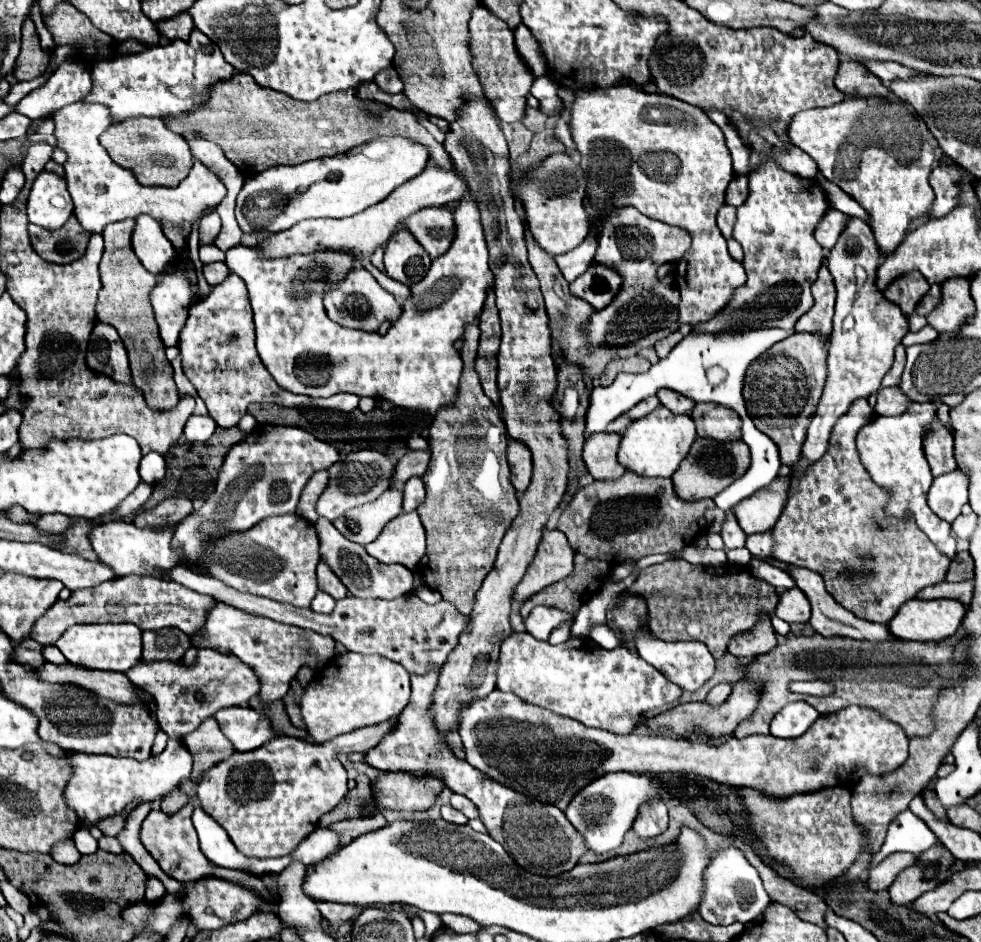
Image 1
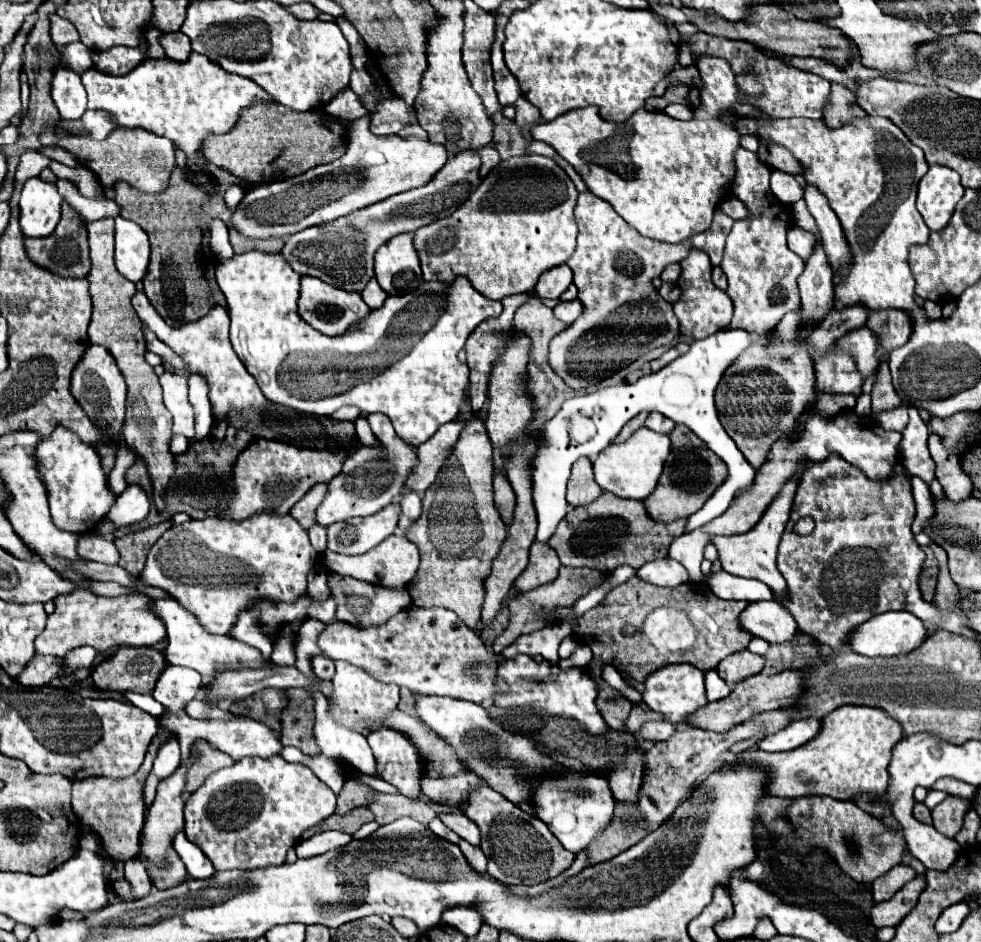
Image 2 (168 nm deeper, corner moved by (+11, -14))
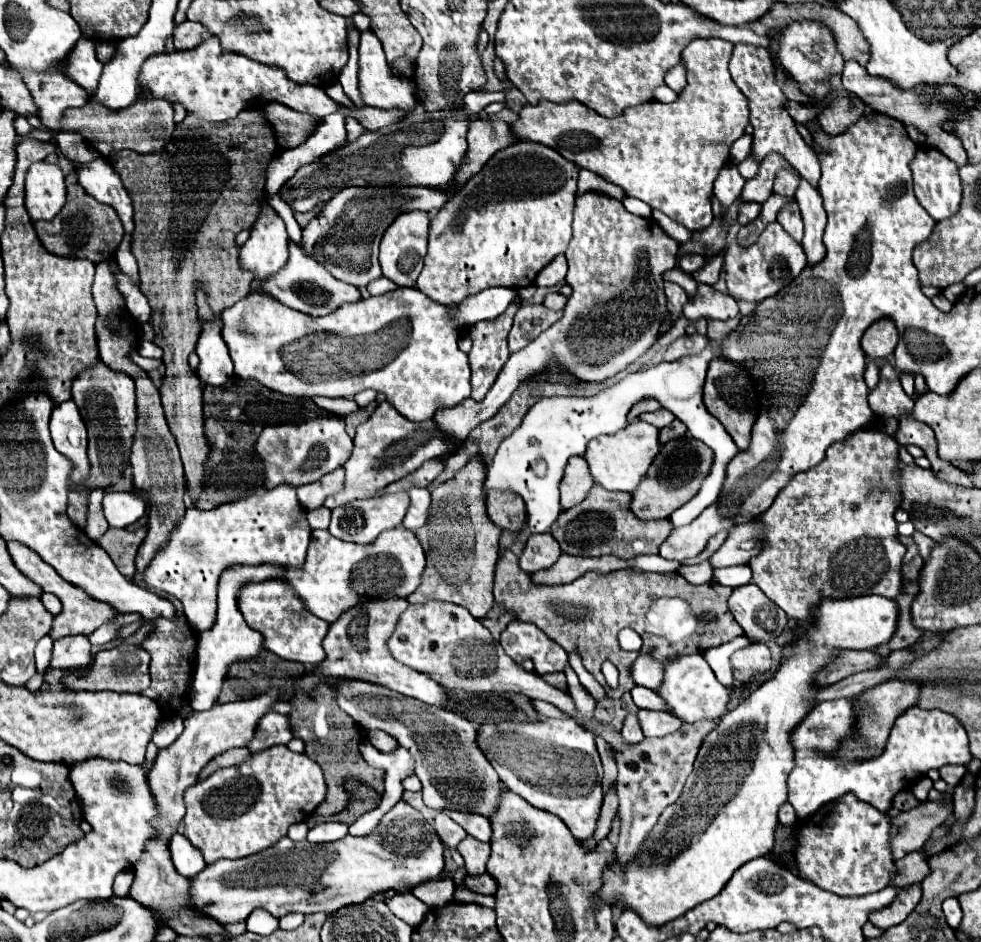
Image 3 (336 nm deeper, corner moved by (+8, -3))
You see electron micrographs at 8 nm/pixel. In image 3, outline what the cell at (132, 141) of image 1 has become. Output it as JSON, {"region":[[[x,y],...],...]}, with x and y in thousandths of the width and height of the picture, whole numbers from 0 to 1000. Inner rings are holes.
{"region":[[[143,99],[139,109],[135,109],[128,116],[120,116],[120,118],[112,118],[104,114],[100,107],[92,105],[86,114],[65,118],[63,139],[82,139],[86,148],[90,150],[90,154],[94,154],[106,167],[122,158],[135,158],[143,162],[163,160],[175,145],[177,118],[169,105],[159,105],[153,99]]]}

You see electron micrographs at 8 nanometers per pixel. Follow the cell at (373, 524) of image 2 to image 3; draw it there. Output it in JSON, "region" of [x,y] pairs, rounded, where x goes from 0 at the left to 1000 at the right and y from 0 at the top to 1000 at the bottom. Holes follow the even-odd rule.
{"region":[[[402,523],[402,525],[387,525],[377,530],[361,530],[349,538],[338,540],[338,553],[336,553],[336,566],[349,574],[359,576],[379,576],[389,564],[402,562],[410,555],[414,542],[418,538],[416,523]]]}

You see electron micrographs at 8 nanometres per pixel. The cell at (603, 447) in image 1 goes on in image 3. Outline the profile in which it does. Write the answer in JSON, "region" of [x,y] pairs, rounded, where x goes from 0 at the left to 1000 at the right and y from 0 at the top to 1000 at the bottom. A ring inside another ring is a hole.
{"region":[[[583,485],[575,498],[575,506],[571,511],[571,536],[573,540],[581,540],[589,536],[603,517],[603,506],[599,504],[599,494],[595,485]]]}

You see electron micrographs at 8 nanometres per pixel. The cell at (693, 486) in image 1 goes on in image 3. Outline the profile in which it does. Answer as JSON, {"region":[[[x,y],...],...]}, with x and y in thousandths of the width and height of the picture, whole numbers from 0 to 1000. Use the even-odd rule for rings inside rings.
{"region":[[[695,464],[681,468],[675,472],[673,481],[665,489],[665,496],[652,511],[652,515],[644,521],[642,542],[654,551],[681,551],[695,534],[705,530],[709,521],[714,519],[714,513],[718,511],[718,504],[722,504],[722,494],[726,492],[726,477],[714,470],[705,464]]]}

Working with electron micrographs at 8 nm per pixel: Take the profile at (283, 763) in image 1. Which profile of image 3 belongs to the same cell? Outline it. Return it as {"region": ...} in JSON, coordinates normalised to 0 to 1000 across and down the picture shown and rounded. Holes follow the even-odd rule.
{"region":[[[290,791],[261,799],[245,814],[220,818],[188,842],[188,889],[214,918],[222,912],[247,912],[273,901],[294,884],[298,874],[310,872],[332,848],[328,816],[310,799],[298,799]]]}

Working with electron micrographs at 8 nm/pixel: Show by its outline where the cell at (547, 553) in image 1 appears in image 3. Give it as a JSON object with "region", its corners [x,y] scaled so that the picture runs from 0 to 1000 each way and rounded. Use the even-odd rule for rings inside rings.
{"region":[[[550,566],[550,568],[540,568],[536,574],[536,581],[530,589],[530,602],[536,608],[546,608],[550,604],[563,602],[567,593],[571,591],[571,579],[561,566]]]}

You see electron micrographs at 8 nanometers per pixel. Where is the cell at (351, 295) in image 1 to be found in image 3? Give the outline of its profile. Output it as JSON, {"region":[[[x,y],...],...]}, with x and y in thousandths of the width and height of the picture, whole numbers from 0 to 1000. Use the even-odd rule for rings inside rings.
{"region":[[[294,256],[294,279],[281,292],[275,292],[267,305],[285,322],[318,337],[330,337],[347,326],[347,322],[361,322],[367,317],[367,309],[361,303],[338,294],[324,277],[310,271],[310,266],[300,256]]]}

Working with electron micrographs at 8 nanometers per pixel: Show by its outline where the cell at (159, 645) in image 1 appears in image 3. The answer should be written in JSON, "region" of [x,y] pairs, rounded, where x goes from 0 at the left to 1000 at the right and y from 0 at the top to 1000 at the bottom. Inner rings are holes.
{"region":[[[120,685],[110,691],[98,693],[96,702],[88,710],[71,714],[63,721],[65,731],[69,734],[116,734],[116,736],[145,736],[153,727],[153,714],[151,714],[151,693],[139,685]]]}

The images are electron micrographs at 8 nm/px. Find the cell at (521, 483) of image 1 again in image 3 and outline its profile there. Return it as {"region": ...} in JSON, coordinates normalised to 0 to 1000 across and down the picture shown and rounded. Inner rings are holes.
{"region":[[[497,521],[495,542],[504,557],[520,566],[528,566],[536,553],[536,538],[528,525],[518,521]]]}

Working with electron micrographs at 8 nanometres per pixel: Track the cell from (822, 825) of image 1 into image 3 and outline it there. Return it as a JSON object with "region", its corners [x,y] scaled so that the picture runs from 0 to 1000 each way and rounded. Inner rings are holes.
{"region":[[[942,850],[930,861],[911,867],[907,880],[911,912],[919,912],[930,903],[938,903],[946,893],[948,884],[970,869],[970,861],[970,852]]]}

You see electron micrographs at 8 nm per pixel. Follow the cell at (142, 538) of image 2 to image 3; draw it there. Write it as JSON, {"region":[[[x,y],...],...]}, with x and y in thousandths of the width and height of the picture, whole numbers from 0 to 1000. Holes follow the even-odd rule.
{"region":[[[143,559],[139,564],[128,564],[128,562],[110,562],[98,576],[114,591],[116,600],[120,606],[135,615],[137,610],[137,591],[139,585],[149,568],[149,559]]]}

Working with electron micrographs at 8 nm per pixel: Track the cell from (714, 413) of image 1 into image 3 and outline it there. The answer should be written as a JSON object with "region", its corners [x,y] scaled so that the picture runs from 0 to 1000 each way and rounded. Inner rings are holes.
{"region":[[[689,445],[689,447],[685,447],[681,453],[673,455],[671,466],[673,466],[673,470],[677,472],[677,470],[681,470],[681,468],[685,468],[685,466],[689,466],[689,464],[697,464],[697,462],[699,462],[699,453]]]}

